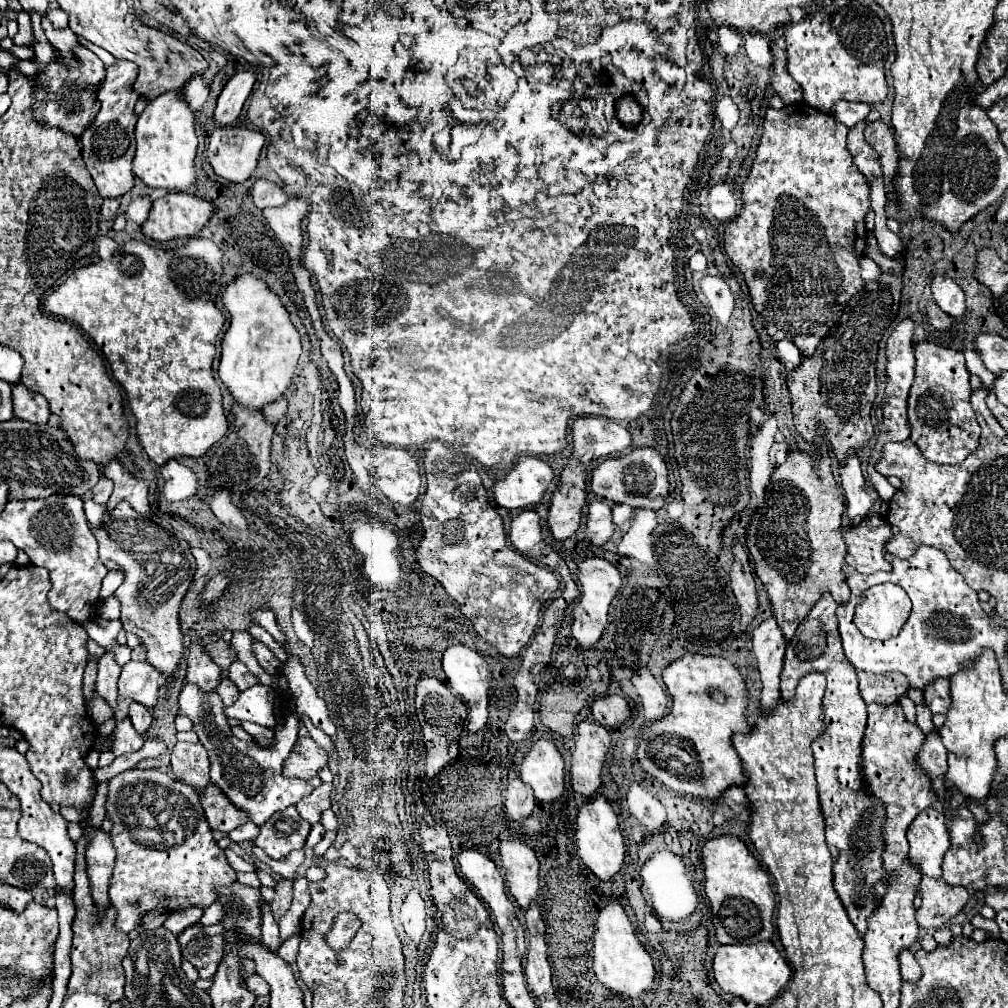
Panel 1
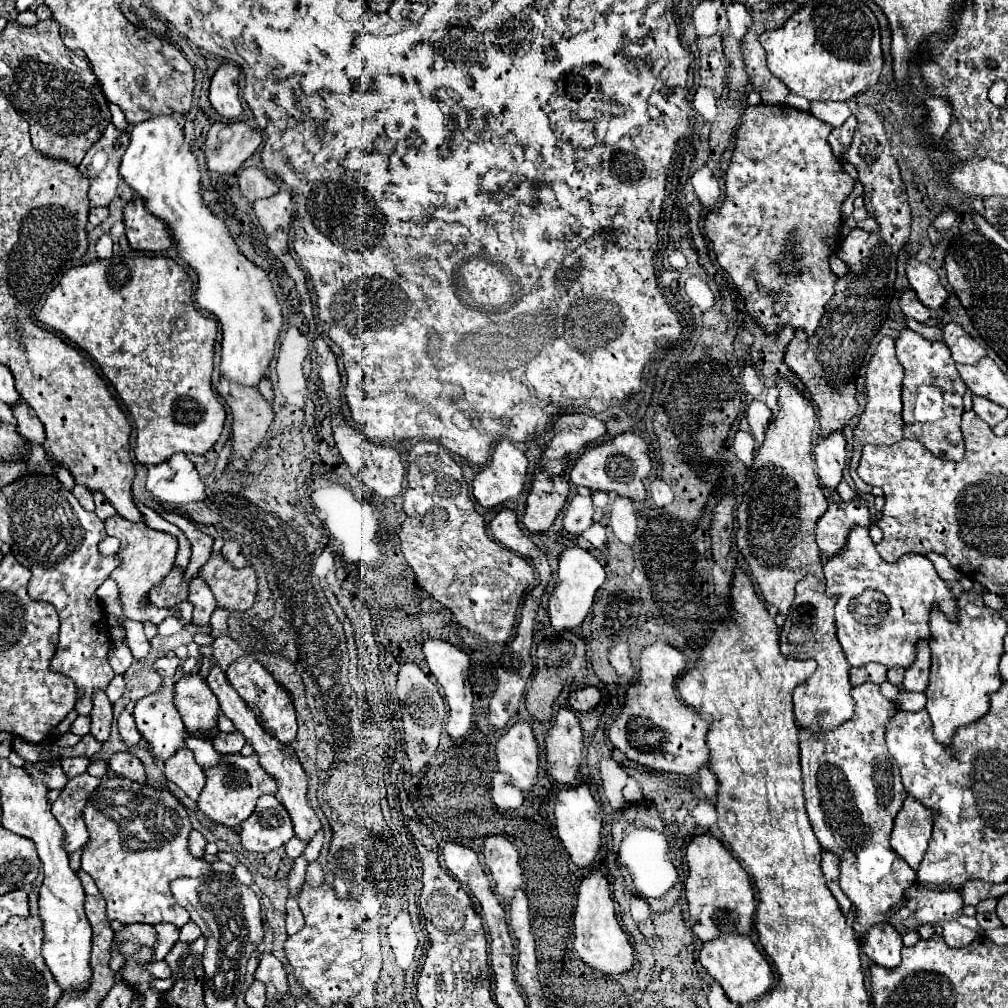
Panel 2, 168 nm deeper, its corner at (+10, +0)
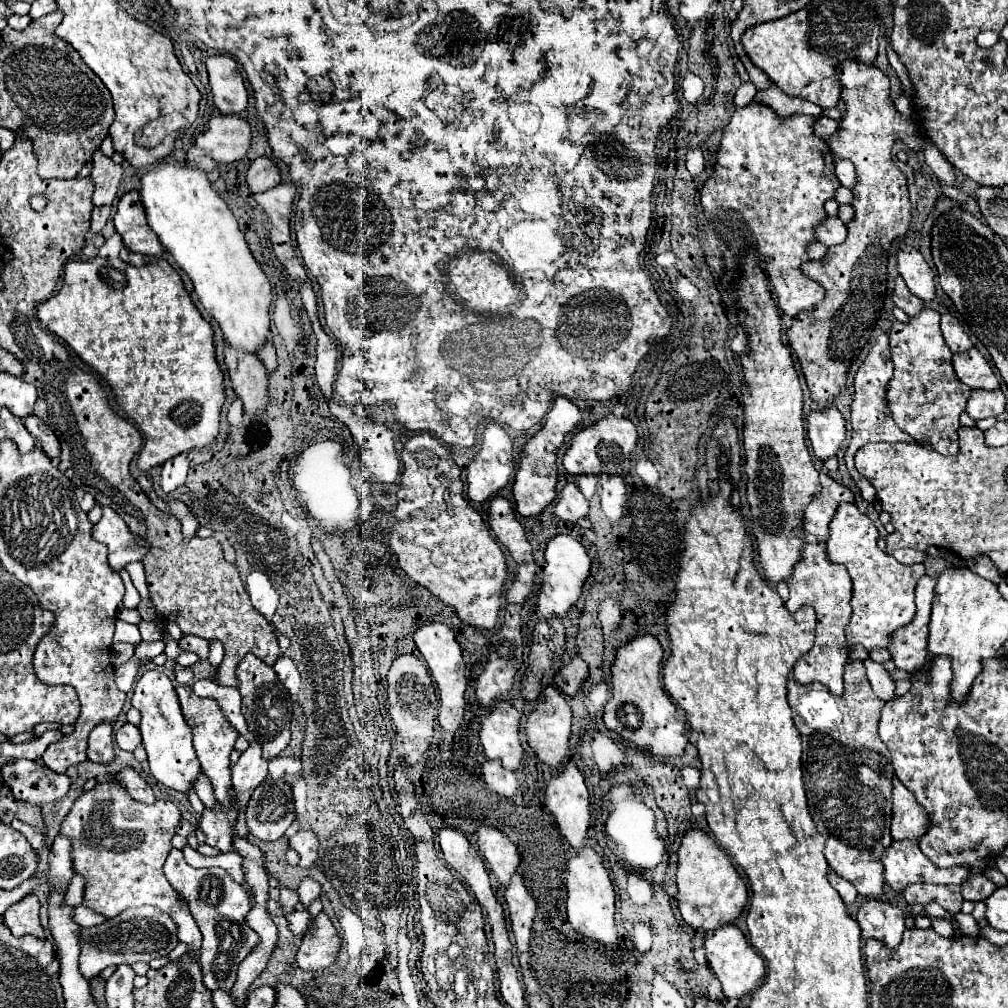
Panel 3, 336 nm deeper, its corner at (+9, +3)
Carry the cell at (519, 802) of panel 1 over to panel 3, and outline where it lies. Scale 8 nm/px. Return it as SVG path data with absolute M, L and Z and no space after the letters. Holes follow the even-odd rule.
M485 761L481 769L483 779L493 793L499 793L507 799L511 799L517 793L517 777L513 771L505 771L497 761Z

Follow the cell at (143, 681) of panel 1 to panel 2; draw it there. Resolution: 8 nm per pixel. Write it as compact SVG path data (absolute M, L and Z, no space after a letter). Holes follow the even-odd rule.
M160 658L156 660L154 668L160 672L162 680L166 682L166 688L160 688L160 694L156 696L150 696L150 698L140 698L136 702L136 708L134 708L134 720L136 720L136 726L142 734L142 738L148 742L148 748L150 748L150 754L156 762L168 762L166 758L172 758L172 754L176 754L176 750L184 750L186 748L186 728L184 728L184 722L174 706L174 670L176 666L180 664L182 660L180 658Z

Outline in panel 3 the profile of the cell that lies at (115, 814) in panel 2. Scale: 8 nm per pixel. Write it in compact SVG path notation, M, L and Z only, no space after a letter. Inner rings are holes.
M103 781L75 801L69 815L61 823L61 833L73 841L73 867L77 873L81 873L87 879L83 905L87 905L89 909L105 917L115 917L129 907L141 907L141 905L157 907L159 911L171 915L171 919L175 921L179 941L193 943L189 951L199 955L201 931L197 923L193 921L191 911L185 907L185 903L181 903L173 887L169 887L161 869L169 851L173 849L171 839L175 835L175 827L179 821L181 821L181 811L175 807L173 801L157 799L153 805L147 805L147 803L135 801L117 781Z

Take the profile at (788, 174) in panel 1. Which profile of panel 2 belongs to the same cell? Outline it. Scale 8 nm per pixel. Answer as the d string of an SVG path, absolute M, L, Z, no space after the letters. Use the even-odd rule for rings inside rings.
M768 104L746 106L746 110L742 114L742 122L740 122L738 132L736 132L732 160L730 160L730 166L726 170L726 196L724 196L724 202L720 202L720 206L710 210L708 216L704 218L704 230L706 230L706 236L712 242L712 250L716 254L718 264L732 276L738 292L746 300L746 310L750 312L750 316L762 326L762 330L766 334L772 334L772 336L776 336L784 328L784 324L792 324L794 328L802 328L806 332L806 336L812 336L814 330L818 328L818 322L820 322L822 314L824 314L826 302L834 296L834 284L836 284L838 276L832 274L832 270L828 266L828 258L840 246L840 226L842 226L840 206L852 194L854 182L842 170L840 160L834 156L834 152L832 152L832 148L828 144L828 134L830 132L832 132L832 126L818 120L812 112L802 112L802 110L788 108L788 106L768 106Z

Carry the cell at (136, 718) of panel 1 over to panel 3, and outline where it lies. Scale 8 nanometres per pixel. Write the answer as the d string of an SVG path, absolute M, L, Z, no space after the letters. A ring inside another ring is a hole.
M123 723L115 733L115 741L123 751L135 751L141 745L141 731L131 723Z

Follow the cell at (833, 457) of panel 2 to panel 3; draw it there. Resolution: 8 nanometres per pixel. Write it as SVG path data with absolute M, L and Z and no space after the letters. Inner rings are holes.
M835 405L825 411L813 411L807 417L807 435L815 457L823 463L839 453L845 441L845 419Z

